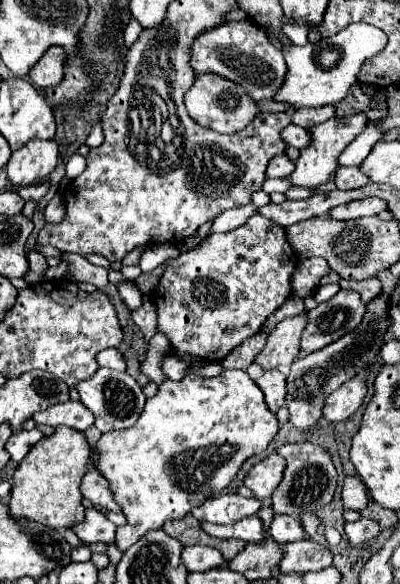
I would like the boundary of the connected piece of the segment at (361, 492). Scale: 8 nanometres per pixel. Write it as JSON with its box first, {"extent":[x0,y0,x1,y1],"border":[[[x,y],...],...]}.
{"extent":[341,475,369,511],"border":[[[353,475],[345,477],[341,499],[343,499],[345,509],[353,509],[353,511],[363,511],[369,505],[369,497],[367,497],[365,485],[361,483],[359,477],[353,477]]]}

